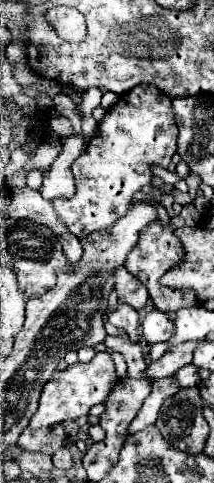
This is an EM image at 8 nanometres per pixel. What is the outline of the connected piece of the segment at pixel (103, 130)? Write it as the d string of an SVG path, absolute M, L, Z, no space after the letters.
M139 84L105 112L83 154L71 164L75 194L71 198L53 198L53 210L71 234L79 240L91 232L103 230L127 214L133 194L151 182L151 168L167 168L177 152L177 124L171 98L157 86Z

